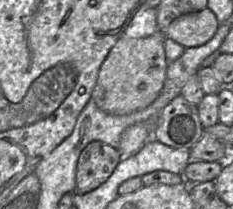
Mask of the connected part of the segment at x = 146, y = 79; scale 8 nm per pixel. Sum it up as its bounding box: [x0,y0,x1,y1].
[91,30,168,115]

